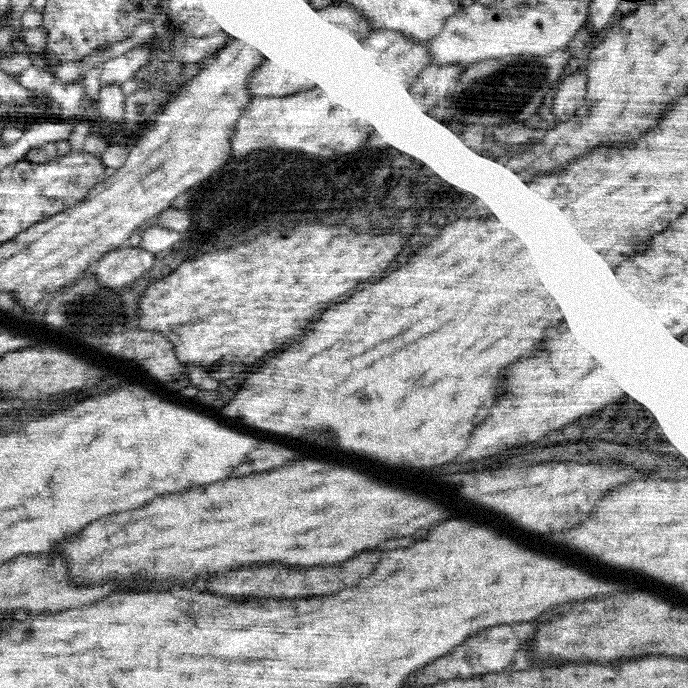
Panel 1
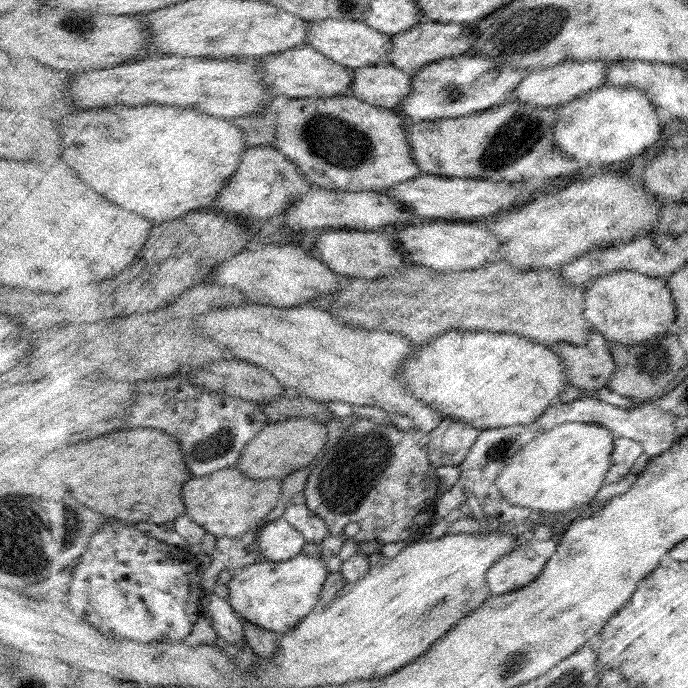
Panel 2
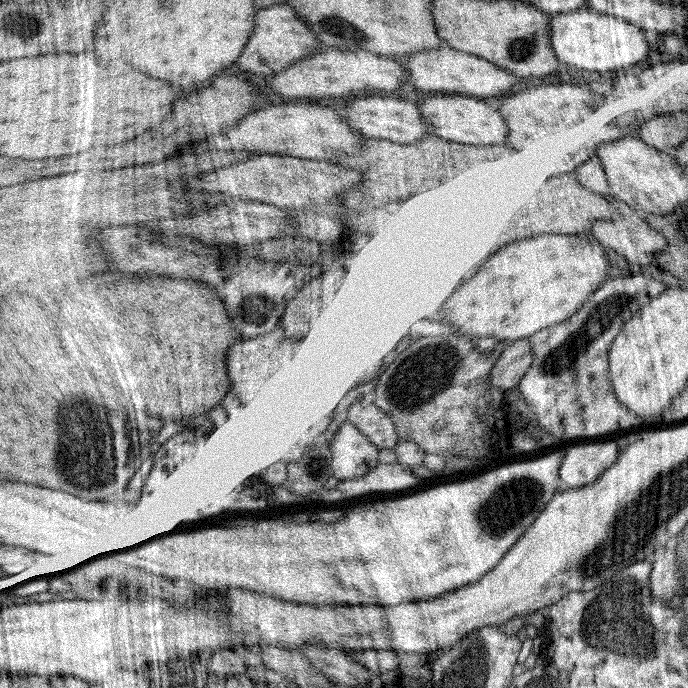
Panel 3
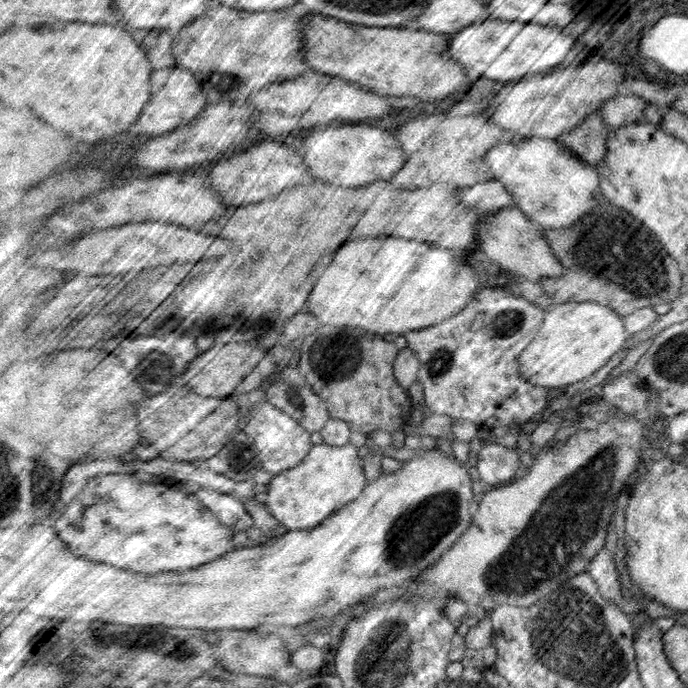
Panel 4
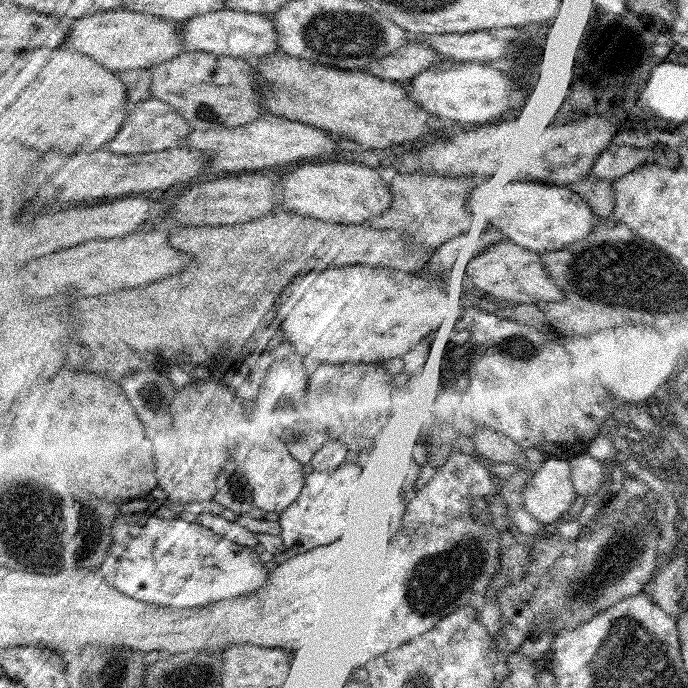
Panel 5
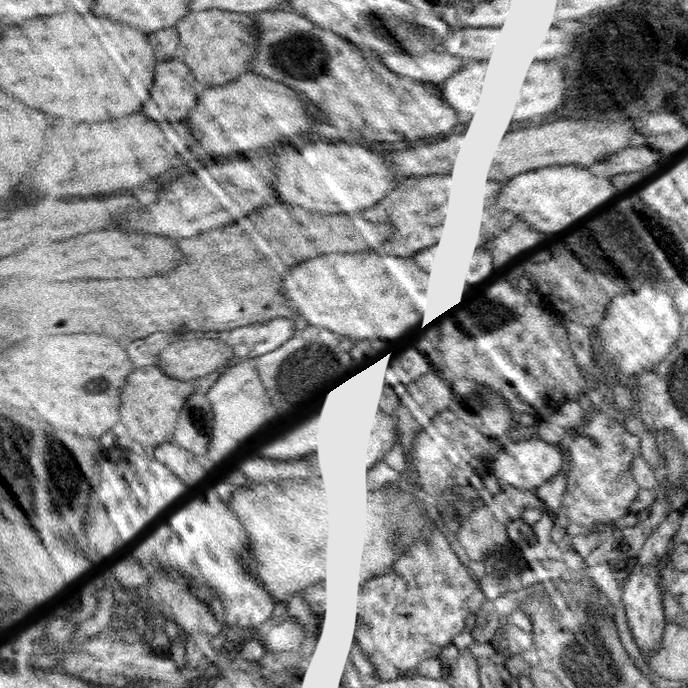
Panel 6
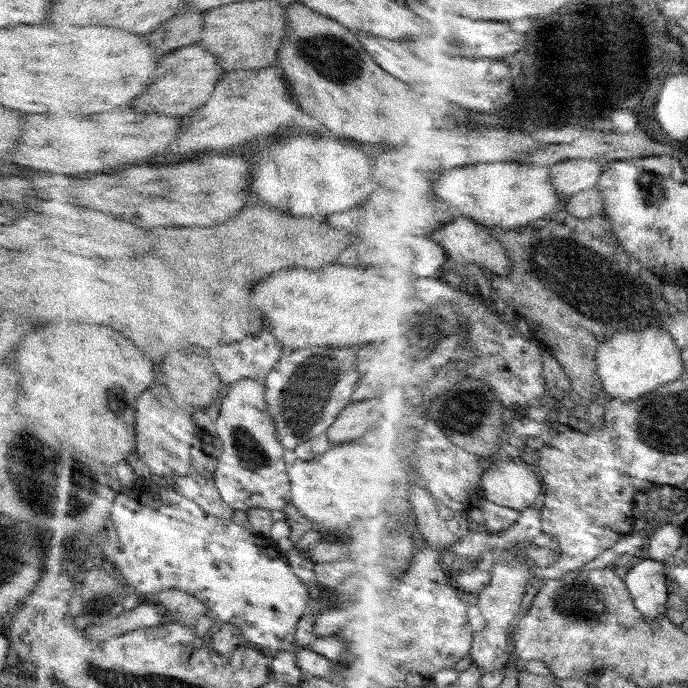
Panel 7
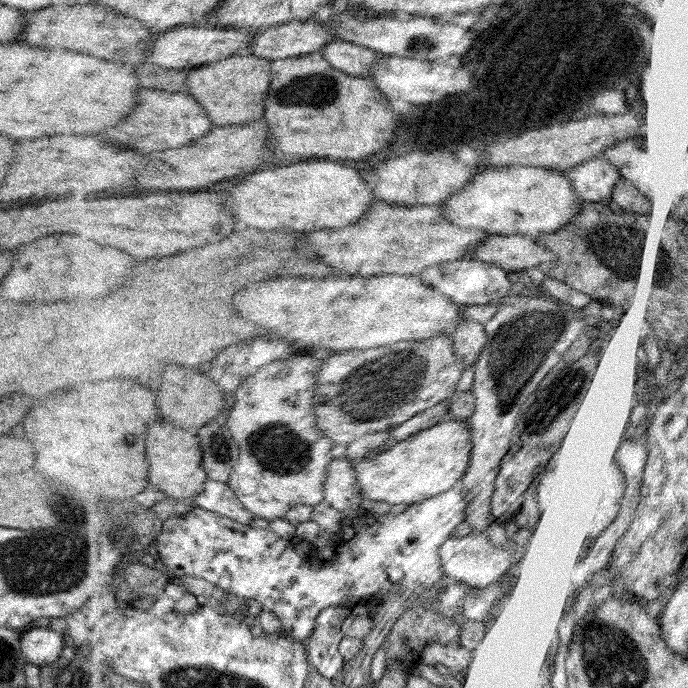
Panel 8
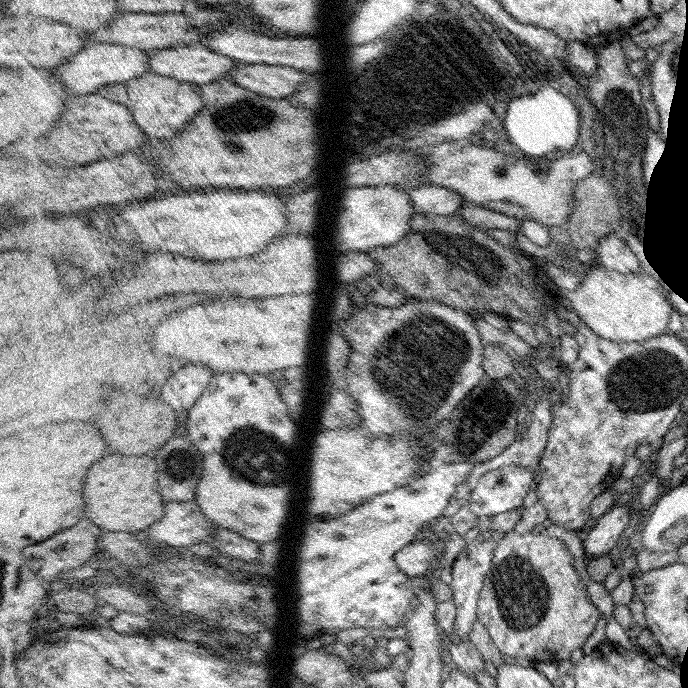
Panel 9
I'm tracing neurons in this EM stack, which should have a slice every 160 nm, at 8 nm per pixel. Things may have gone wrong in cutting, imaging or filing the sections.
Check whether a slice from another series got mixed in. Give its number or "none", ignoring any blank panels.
1

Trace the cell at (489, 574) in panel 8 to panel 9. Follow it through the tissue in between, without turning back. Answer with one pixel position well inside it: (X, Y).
(419, 560)

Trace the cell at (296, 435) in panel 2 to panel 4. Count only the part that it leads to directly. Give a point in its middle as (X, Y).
(232, 369)

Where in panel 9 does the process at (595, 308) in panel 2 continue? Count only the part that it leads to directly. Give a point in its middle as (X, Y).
(357, 220)

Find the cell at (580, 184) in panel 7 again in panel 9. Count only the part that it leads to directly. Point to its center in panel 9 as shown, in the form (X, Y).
(429, 198)

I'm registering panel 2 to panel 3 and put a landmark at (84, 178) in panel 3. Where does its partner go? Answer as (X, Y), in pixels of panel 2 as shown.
(74, 328)

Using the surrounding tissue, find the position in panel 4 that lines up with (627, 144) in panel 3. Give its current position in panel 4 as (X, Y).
(555, 149)

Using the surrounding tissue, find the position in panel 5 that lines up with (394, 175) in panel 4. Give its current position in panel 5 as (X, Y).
(404, 214)

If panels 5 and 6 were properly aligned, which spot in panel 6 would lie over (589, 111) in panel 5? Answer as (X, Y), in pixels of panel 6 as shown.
(652, 102)

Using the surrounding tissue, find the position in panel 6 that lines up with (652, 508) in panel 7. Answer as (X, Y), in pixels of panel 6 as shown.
(670, 486)

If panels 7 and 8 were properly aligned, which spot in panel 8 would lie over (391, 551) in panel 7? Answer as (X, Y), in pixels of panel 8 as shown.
(416, 559)

